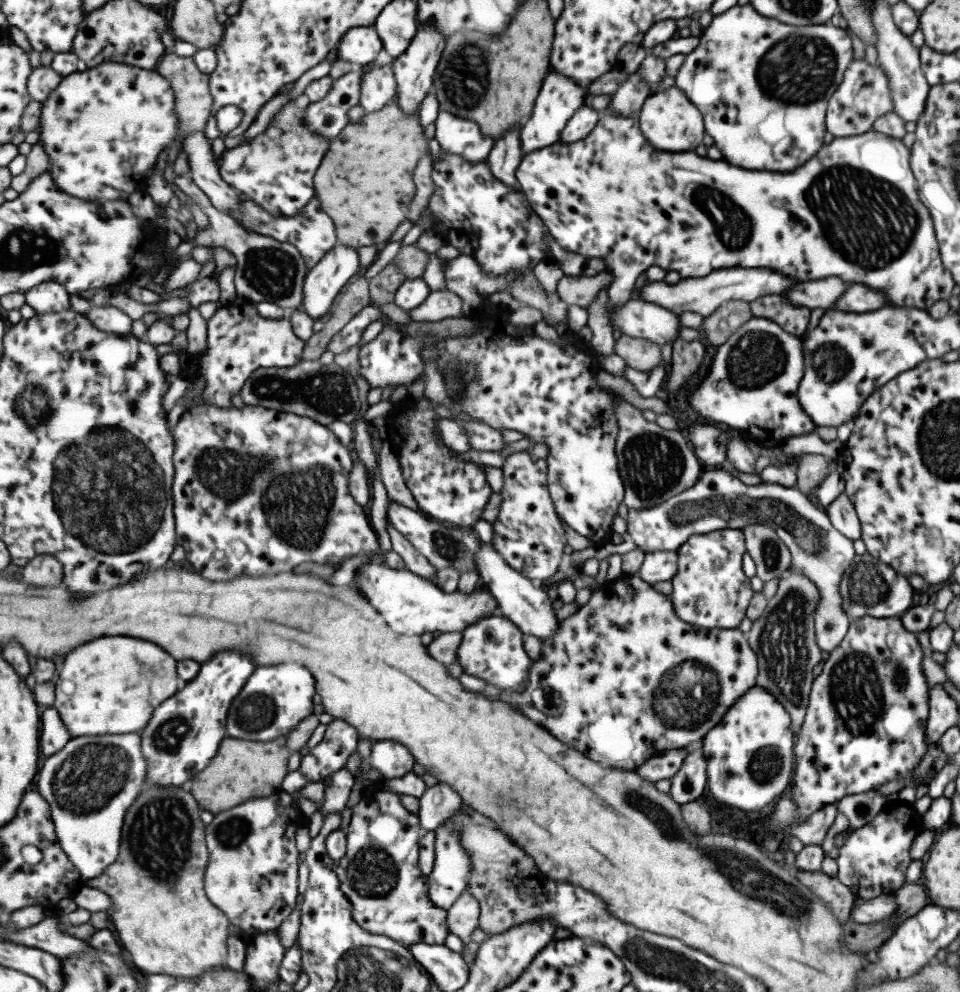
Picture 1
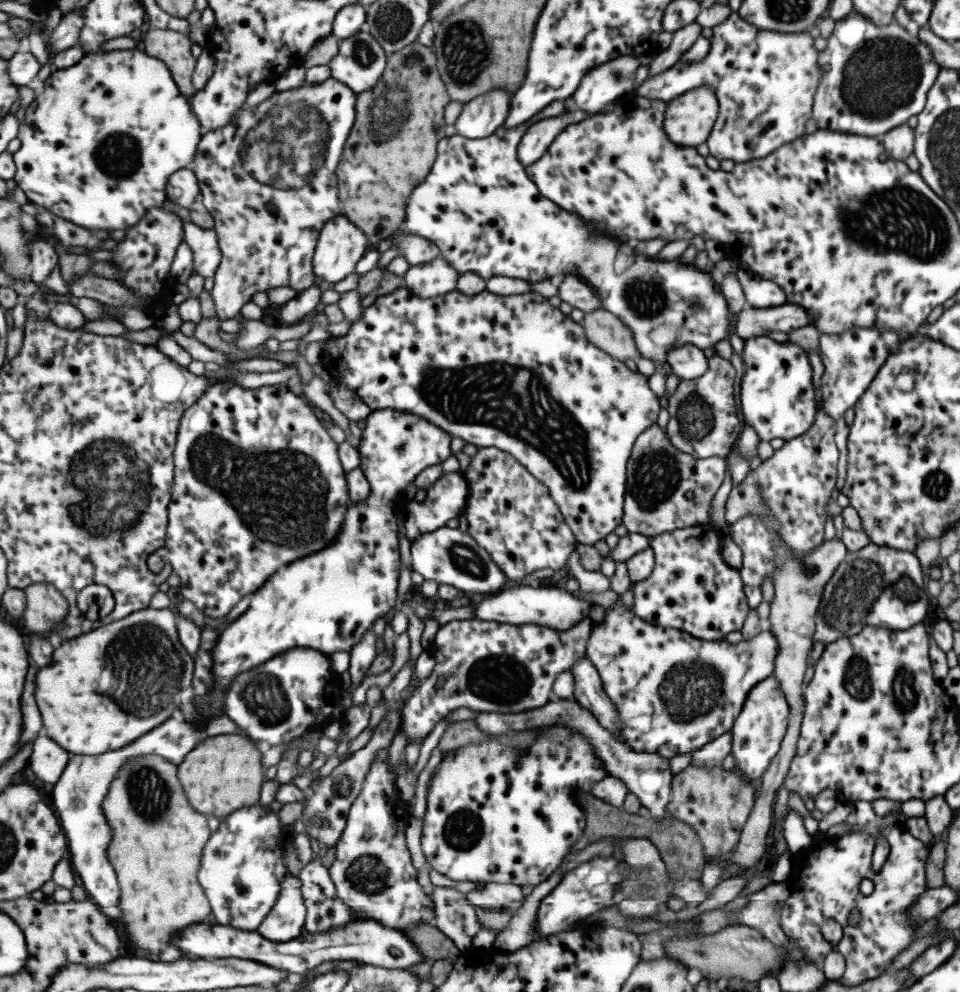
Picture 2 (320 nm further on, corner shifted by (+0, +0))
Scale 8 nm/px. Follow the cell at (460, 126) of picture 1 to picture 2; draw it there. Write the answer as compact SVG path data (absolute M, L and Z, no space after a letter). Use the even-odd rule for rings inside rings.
M507 89L490 90L464 105L463 112L455 124L456 134L472 139L491 137L505 126L510 110L512 110L512 94Z

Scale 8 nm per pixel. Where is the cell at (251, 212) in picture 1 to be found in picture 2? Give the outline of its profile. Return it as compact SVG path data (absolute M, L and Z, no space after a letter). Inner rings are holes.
M329 78L322 83L303 83L303 86L283 92L276 91L269 100L265 99L257 108L245 106L237 113L230 123L217 130L203 130L200 148L194 158L192 168L196 171L198 181L202 190L201 201L206 209L213 215L216 222L216 231L219 237L219 244L222 250L222 261L214 277L212 298L216 304L216 316L220 321L235 318L242 313L243 307L252 302L253 296L258 292L268 293L269 290L279 287L289 287L297 293L312 289L318 277L314 270L314 256L321 233L327 221L331 221L337 215L343 214L342 200L340 196L340 182L337 174L338 166L344 150L348 144L349 135L353 126L356 125L358 94L350 87L335 78ZM272 202L275 206L274 212L267 208Z

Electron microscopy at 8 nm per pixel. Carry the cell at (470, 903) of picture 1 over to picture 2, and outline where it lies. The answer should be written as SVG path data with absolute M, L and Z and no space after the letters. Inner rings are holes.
M486 883L481 891L469 892L467 898L473 906L483 909L521 908L523 906L523 888L518 884Z

